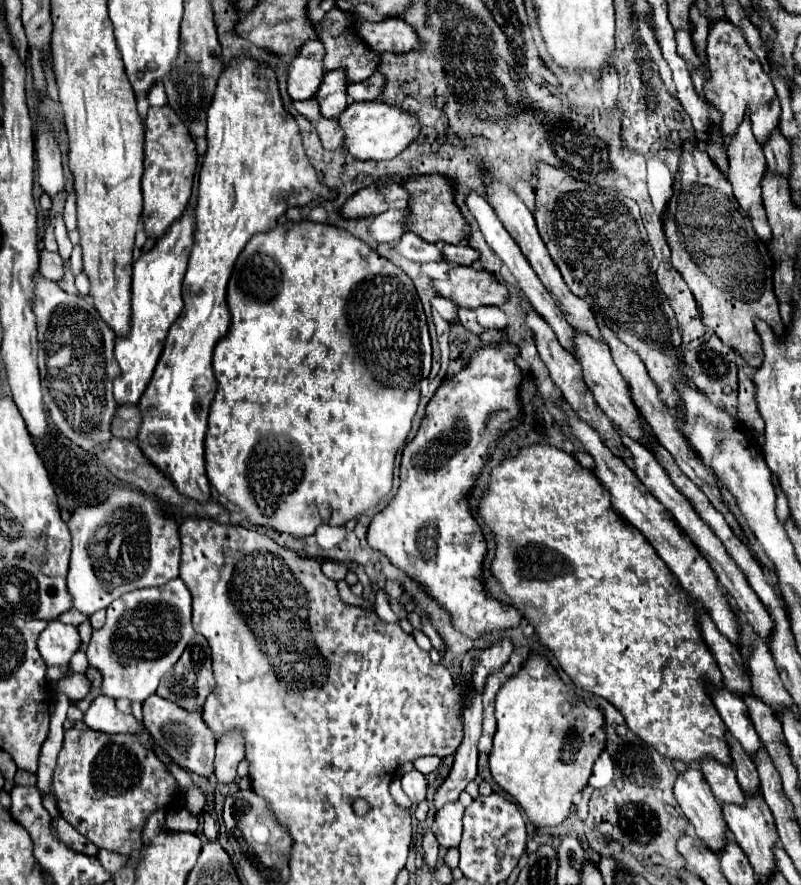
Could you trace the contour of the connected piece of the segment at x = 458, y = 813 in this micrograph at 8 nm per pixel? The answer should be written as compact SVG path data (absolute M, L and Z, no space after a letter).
M450 802L444 804L440 810L436 810L432 832L440 846L444 848L458 846L462 834L462 814L464 814L464 806L460 802Z

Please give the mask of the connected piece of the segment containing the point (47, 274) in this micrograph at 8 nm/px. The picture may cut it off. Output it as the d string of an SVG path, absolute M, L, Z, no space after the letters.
M48 250L40 252L40 272L44 278L48 278L52 282L60 282L64 278L66 268L64 268L64 262L58 256L58 252L48 252Z

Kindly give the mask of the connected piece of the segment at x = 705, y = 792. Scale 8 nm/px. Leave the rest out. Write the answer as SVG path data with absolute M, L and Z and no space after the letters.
M690 768L688 772L680 774L676 784L674 784L674 796L676 796L684 816L694 826L696 836L706 844L708 850L712 850L714 854L720 854L726 840L728 840L728 826L726 826L726 820L724 820L724 814L722 814L722 804L714 798L714 794L712 794L706 778L702 776L702 772L696 770L696 768Z

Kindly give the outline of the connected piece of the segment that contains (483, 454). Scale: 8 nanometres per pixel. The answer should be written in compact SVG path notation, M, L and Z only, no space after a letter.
M498 342L480 346L470 354L468 364L436 390L426 406L426 416L418 428L414 440L410 440L402 452L400 464L400 488L388 506L378 512L368 528L368 544L384 552L394 566L404 570L410 578L420 582L424 590L446 608L454 620L456 630L470 638L478 638L484 632L502 632L516 628L522 620L522 612L514 606L504 606L484 590L480 582L482 560L486 556L484 534L474 520L468 504L468 494L474 490L484 464L488 462L490 442L498 442L510 432L512 420L522 420L522 406L518 400L522 370L516 364L518 346L512 342Z

